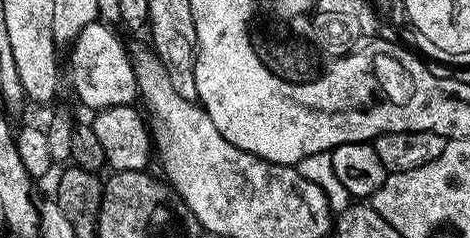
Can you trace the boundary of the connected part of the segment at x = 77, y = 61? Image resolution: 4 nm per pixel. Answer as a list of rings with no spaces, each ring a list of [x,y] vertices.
[[[103,21],[90,23],[81,29],[69,47],[71,81],[80,101],[85,106],[92,107],[92,112],[95,113],[110,107],[129,107],[140,98],[132,52],[127,52],[126,45],[119,40],[115,30],[114,26]]]

